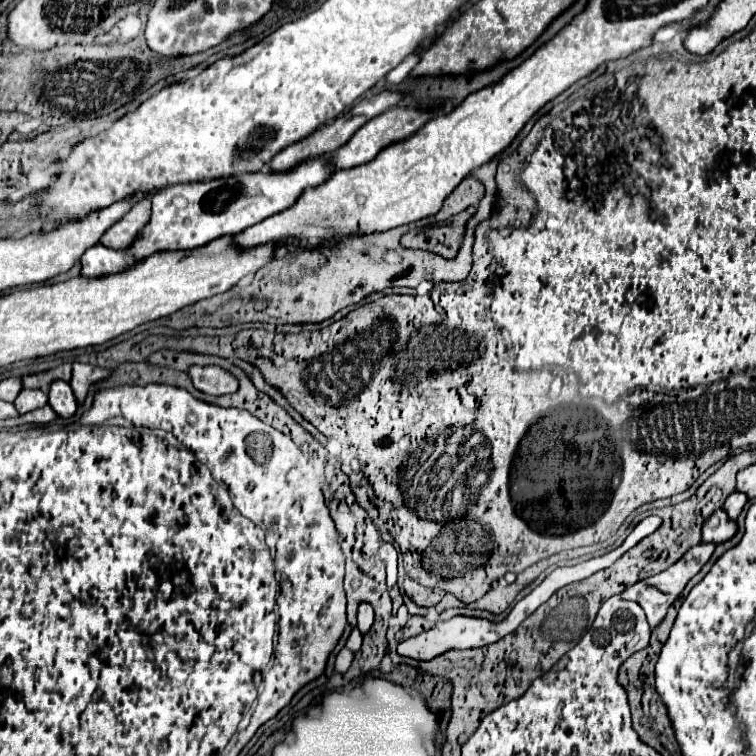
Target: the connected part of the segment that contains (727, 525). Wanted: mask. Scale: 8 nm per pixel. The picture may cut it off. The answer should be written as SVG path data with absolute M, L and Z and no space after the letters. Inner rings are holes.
M722 509L714 511L702 525L702 543L724 543L736 533L736 523L726 517Z

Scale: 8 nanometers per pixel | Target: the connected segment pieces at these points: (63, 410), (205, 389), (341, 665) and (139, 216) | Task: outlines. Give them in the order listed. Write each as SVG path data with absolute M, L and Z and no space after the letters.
M56 379L52 385L50 385L50 391L48 391L48 403L50 407L60 415L60 417L72 417L76 413L76 407L78 407L78 401L70 389L70 383L62 381L62 379Z
M192 365L188 371L190 371L188 375L192 377L194 387L202 393L224 395L224 393L236 393L238 391L238 379L218 365L208 365L208 367Z
M344 647L344 649L336 655L336 661L334 661L336 671L338 671L338 673L344 673L344 671L350 667L352 659L354 659L354 653L352 653L350 649L346 649L346 647Z
M148 199L134 205L134 209L130 209L130 213L120 223L114 223L112 229L108 229L102 235L100 243L104 243L106 247L114 251L124 251L132 245L132 241L136 239L138 231L146 225L146 221L150 221L150 201Z

